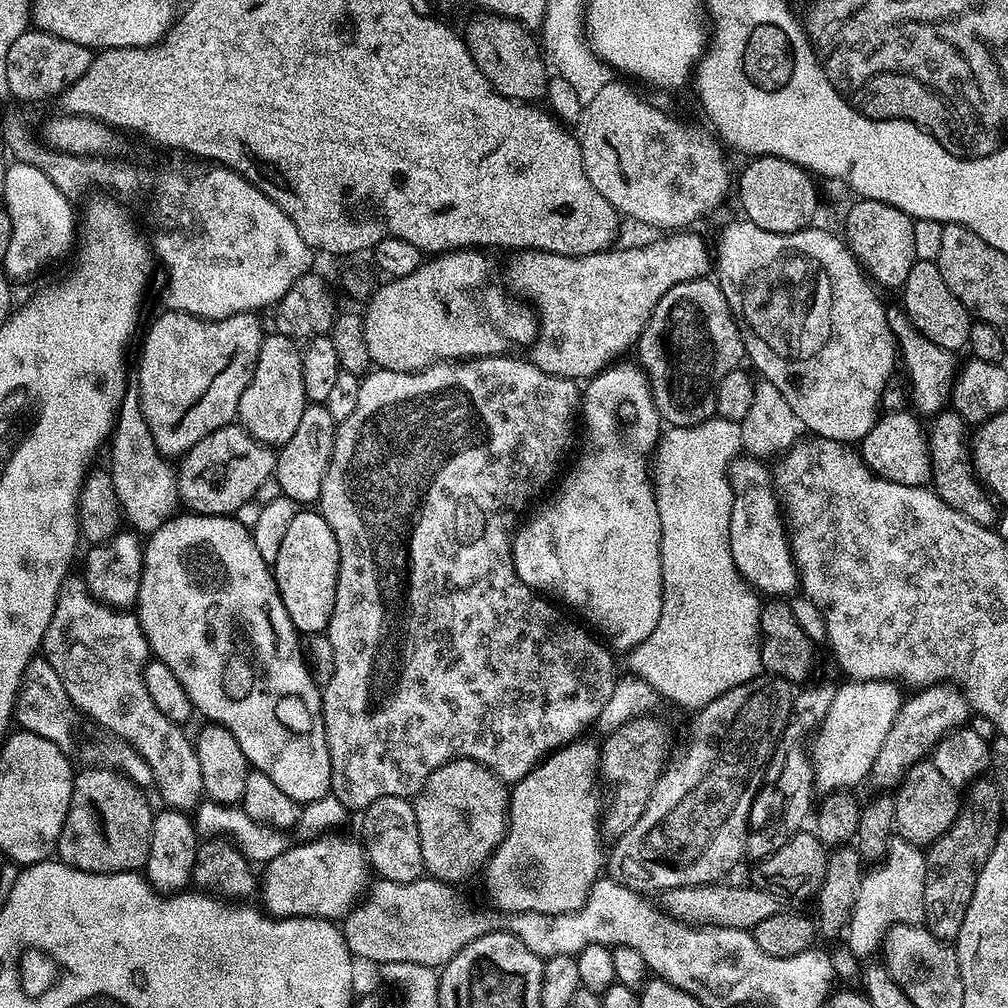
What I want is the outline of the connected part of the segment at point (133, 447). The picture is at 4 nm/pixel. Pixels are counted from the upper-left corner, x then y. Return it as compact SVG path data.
M129 390L124 394L124 401L116 414L116 427L110 438L110 465L108 471L116 490L123 519L137 533L151 534L160 528L177 509L179 496L176 490L175 471L168 466L154 446L146 418L140 409L140 393Z

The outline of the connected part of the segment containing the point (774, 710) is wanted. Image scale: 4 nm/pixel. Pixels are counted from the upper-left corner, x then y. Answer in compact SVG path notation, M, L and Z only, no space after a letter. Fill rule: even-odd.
M761 674L755 680L746 682L742 686L734 686L728 688L726 694L722 694L718 698L714 698L714 702L710 702L706 707L699 709L695 713L696 716L692 720L692 737L688 740L688 749L684 752L684 757L677 762L676 765L665 767L660 777L656 779L656 785L652 791L650 802L646 802L646 810L642 810L642 818L638 818L638 822L634 822L634 826L630 826L630 830L626 830L626 834L622 834L620 839L611 845L612 857L607 857L606 872L611 879L617 880L622 886L626 886L631 892L641 894L659 894L665 888L677 888L678 886L698 886L699 884L714 884L725 879L724 876L739 860L745 859L744 840L750 831L748 825L748 815L752 812L752 799L756 796L756 791L760 788L760 783L764 780L764 767L768 764L768 759L776 752L776 743L780 740L780 735L785 735L786 729L790 724L792 715L792 701L794 697L793 685L781 676L773 676L771 674Z

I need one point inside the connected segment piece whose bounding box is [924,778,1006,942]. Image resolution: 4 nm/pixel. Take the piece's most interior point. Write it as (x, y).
(953, 862)

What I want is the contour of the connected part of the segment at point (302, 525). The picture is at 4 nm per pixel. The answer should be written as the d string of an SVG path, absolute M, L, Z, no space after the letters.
M316 510L297 511L294 522L290 522L282 538L282 546L278 549L274 565L278 594L297 633L320 634L327 629L334 610L339 569L338 542L326 518Z

